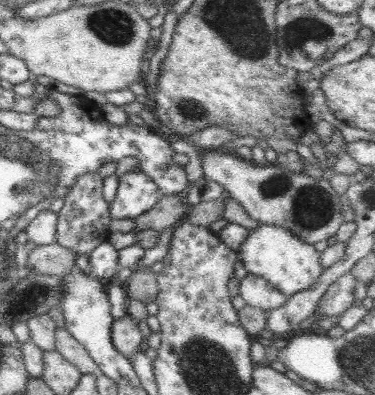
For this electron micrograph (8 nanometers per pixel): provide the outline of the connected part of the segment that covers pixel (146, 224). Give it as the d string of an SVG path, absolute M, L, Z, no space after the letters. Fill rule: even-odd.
M162 195L146 213L134 218L134 231L156 230L162 231L170 226L175 226L185 214L185 206L179 195Z

